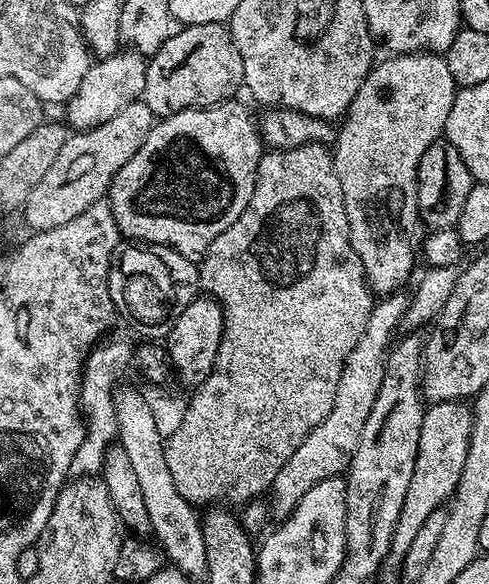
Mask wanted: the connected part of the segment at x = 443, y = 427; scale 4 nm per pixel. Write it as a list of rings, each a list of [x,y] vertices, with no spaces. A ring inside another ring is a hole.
[[[437,401],[429,404],[422,419],[422,435],[418,435],[418,459],[414,459],[414,476],[410,479],[410,487],[406,491],[406,503],[402,503],[402,511],[398,514],[398,523],[394,527],[392,546],[388,552],[387,564],[400,567],[404,563],[414,537],[429,518],[435,508],[443,506],[451,498],[458,487],[458,479],[462,479],[462,467],[466,467],[466,451],[470,447],[472,434],[472,410],[464,401]]]

